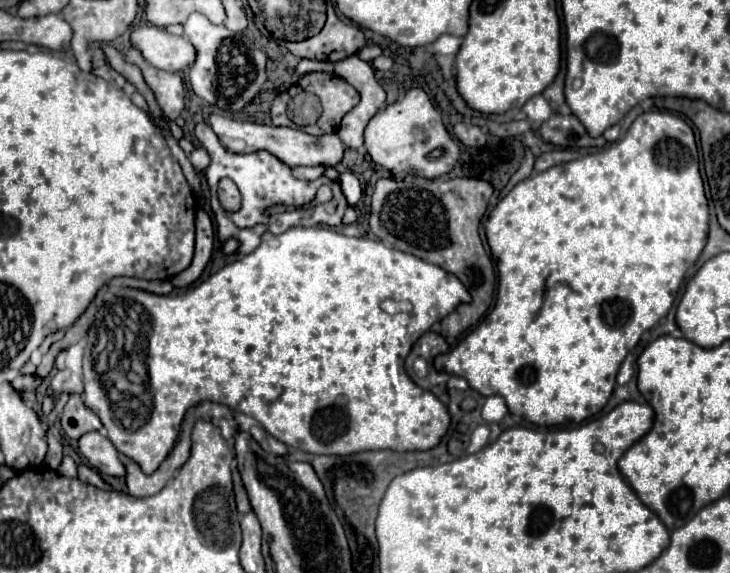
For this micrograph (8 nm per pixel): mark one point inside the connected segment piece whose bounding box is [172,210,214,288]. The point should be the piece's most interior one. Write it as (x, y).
(204, 232)

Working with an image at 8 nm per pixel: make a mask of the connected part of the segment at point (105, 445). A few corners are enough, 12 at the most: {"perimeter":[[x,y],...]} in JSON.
{"perimeter":[[100,432],[80,438],[80,452],[108,476],[124,476],[118,450]]}

